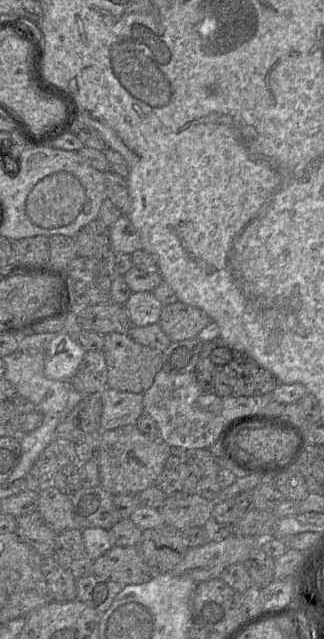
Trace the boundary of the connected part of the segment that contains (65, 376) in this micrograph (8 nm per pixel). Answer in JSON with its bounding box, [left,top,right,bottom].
[44,332,86,381]

